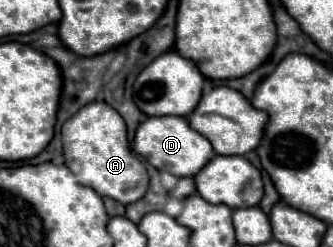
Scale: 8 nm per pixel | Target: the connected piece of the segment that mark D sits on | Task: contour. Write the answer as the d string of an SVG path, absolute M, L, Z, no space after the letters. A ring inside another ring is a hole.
M147 117L135 133L133 149L159 171L171 171L175 177L197 175L197 171L201 171L201 167L213 157L209 139L191 129L185 117Z

